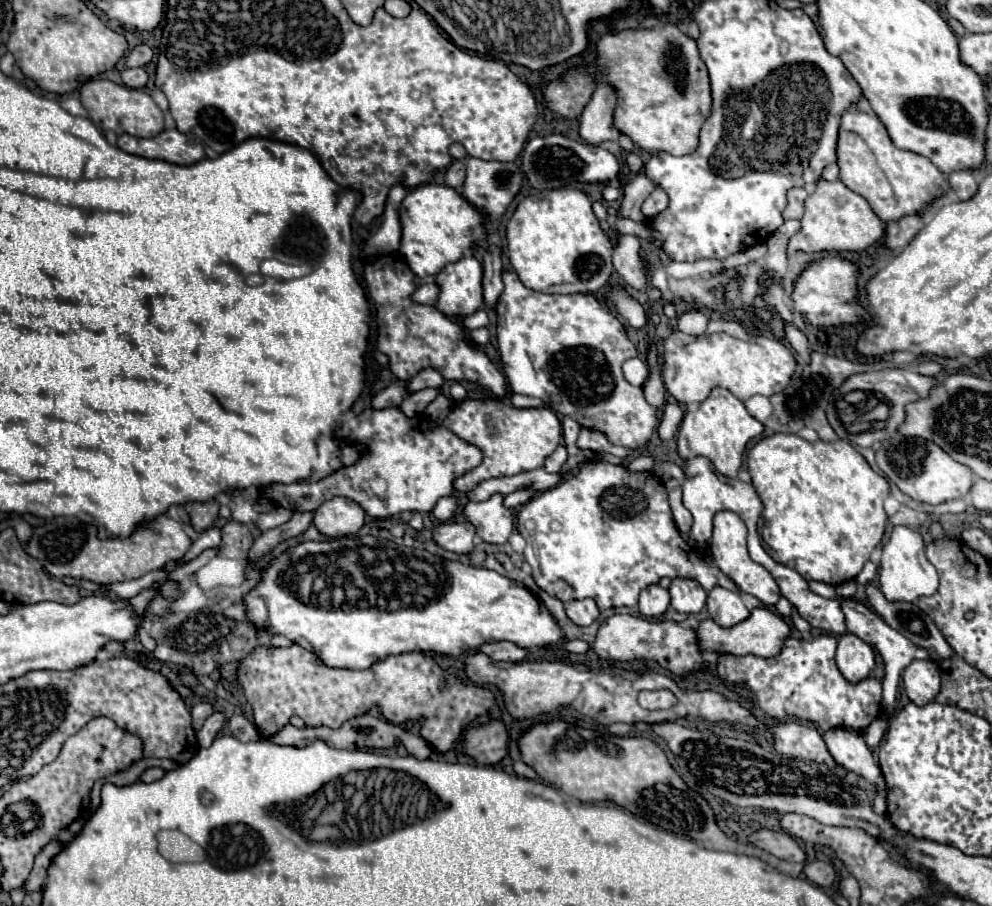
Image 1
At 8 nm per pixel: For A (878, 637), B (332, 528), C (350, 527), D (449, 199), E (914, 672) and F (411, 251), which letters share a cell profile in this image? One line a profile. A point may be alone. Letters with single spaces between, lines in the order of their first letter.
A
B C
D F
E

